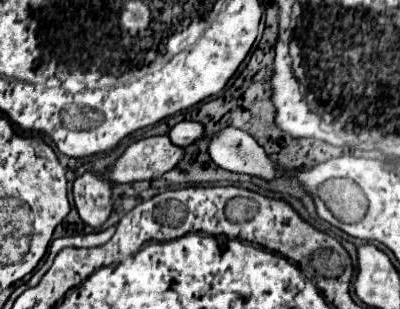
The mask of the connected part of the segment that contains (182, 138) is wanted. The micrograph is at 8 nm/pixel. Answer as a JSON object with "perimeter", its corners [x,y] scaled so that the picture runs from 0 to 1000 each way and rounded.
{"perimeter":[[[448,395],[423,427],[423,447],[443,472],[473,472],[473,466],[483,466],[488,453],[498,453],[508,440],[513,440],[513,408],[498,401],[498,395]]]}

